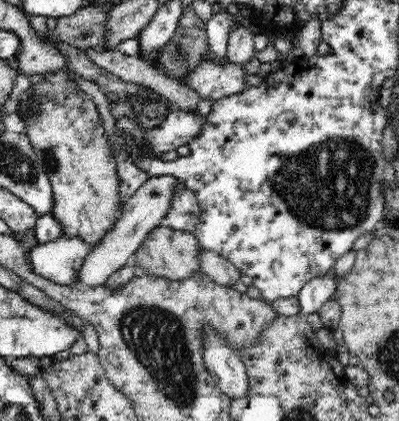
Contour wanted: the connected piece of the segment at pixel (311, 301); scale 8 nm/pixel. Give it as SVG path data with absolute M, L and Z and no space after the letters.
M333 271L323 277L315 278L307 282L299 291L297 301L301 305L301 315L309 315L318 313L323 304L334 300L336 286L339 280L335 280L336 276Z

